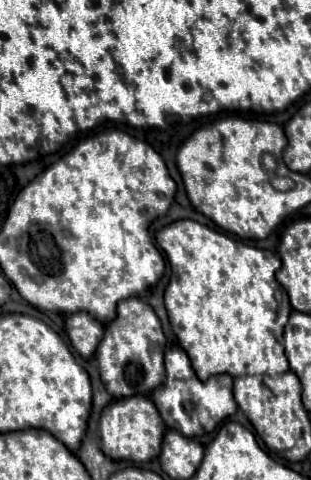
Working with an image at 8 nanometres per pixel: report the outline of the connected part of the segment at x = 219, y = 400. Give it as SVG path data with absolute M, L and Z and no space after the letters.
M173 345L165 351L165 369L167 369L167 379L161 387L157 387L151 393L151 399L153 403L157 403L157 409L161 411L161 417L167 423L167 427L177 427L183 435L189 437L205 435L211 433L217 425L221 425L219 421L237 411L237 403L233 399L231 375L213 375L211 381L207 383L199 381L187 353L179 345Z

